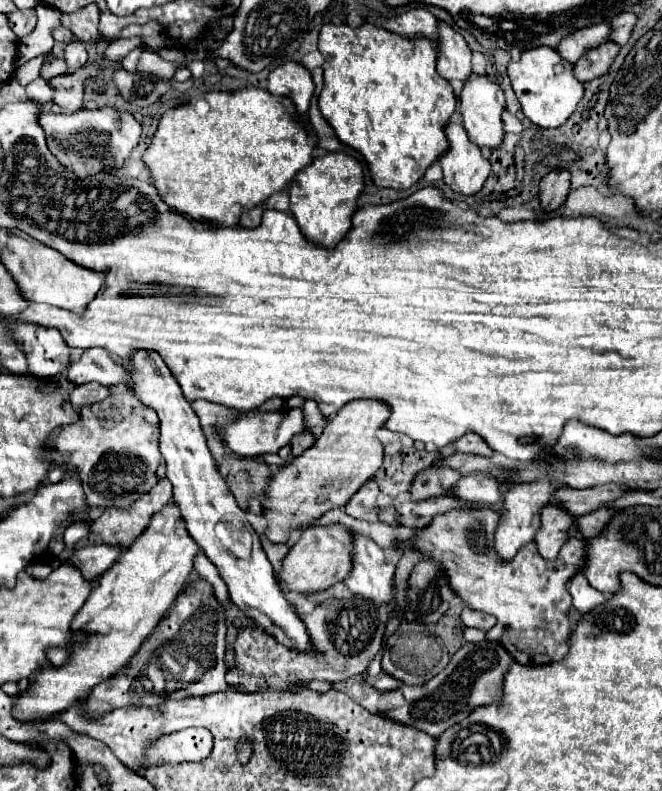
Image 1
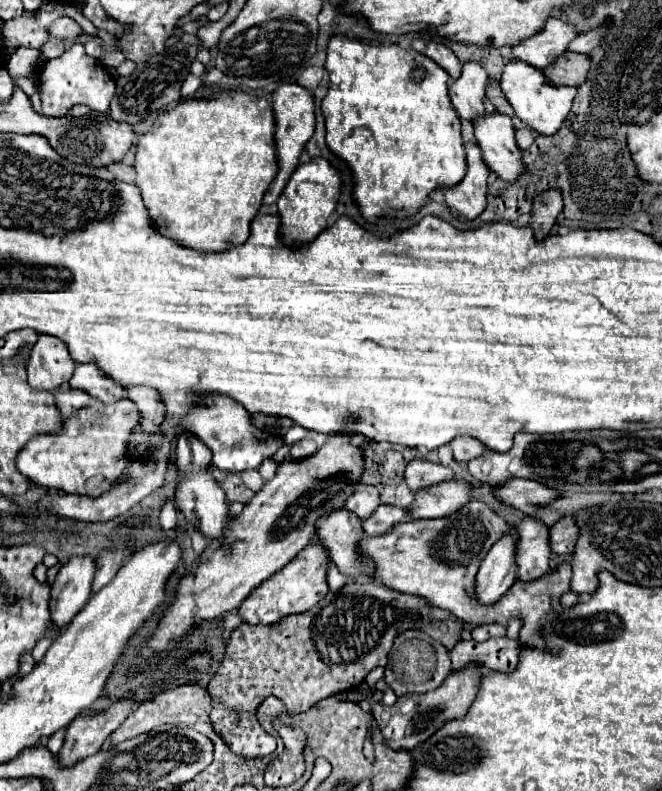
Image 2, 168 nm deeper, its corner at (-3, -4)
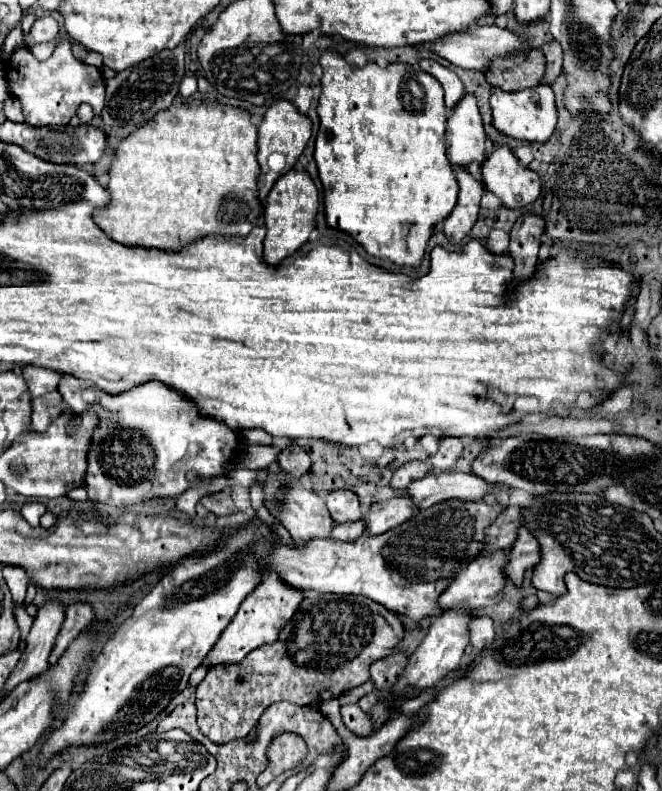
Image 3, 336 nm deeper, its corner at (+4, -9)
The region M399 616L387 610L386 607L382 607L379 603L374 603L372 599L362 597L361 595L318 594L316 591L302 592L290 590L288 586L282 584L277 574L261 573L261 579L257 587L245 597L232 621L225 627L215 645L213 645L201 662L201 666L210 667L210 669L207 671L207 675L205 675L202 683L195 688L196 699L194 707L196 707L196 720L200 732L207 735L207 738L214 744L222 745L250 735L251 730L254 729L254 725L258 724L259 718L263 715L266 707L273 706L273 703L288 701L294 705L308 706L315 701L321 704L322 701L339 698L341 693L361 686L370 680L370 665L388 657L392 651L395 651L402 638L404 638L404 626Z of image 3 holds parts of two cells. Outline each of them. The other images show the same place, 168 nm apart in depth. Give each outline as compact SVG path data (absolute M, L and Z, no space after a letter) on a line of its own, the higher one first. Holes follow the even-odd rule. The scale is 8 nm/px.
M261 573L259 584L245 597L232 621L225 627L207 656L203 658L201 666L213 668L237 664L250 651L257 650L265 644L274 643L281 628L285 627L286 623L293 618L301 601L303 601L303 597L304 592L290 590L288 586L282 584L277 574Z
M304 592L299 608L281 628L274 643L250 651L237 664L217 666L207 671L202 683L195 688L194 707L200 732L214 744L222 745L250 735L266 707L273 706L273 703L288 701L294 705L308 706L315 701L321 704L361 686L370 680L370 665L388 657L404 638L404 626L399 616L361 595Z

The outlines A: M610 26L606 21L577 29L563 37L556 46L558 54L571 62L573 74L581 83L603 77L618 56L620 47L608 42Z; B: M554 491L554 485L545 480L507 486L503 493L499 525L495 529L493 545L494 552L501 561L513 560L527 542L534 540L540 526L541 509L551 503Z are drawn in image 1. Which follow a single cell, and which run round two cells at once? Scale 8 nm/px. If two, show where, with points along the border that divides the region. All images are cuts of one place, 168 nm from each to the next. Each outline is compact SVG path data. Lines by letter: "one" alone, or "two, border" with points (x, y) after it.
A: two, border (607, 41), (605, 40), (599, 45), (594, 45), (572, 65)
B: one

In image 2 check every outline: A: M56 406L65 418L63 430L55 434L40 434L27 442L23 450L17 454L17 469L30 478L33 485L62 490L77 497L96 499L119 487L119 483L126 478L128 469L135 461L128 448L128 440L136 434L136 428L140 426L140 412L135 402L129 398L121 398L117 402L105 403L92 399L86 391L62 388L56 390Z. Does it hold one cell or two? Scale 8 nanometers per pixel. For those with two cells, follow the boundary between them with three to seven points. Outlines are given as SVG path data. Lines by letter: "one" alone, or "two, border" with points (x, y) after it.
A: two, border (92, 400), (78, 409), (65, 419)

